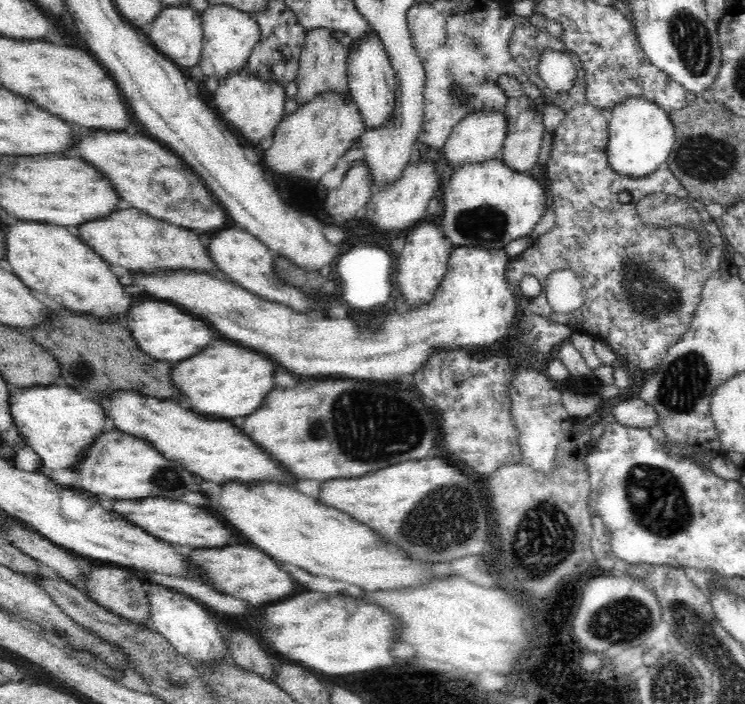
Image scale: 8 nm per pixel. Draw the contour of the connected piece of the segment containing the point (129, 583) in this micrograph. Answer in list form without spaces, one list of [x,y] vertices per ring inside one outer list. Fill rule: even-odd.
[[[94,566],[88,580],[84,581],[86,581],[86,588],[88,588],[87,594],[100,606],[136,624],[149,622],[150,603],[146,600],[142,579],[138,578],[138,574],[133,570],[116,566]]]

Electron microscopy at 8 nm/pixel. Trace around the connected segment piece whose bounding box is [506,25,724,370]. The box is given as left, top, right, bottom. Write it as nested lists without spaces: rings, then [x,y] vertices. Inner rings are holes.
[[[532,25],[517,26],[512,33],[509,49],[516,64],[524,70],[528,80],[533,82],[544,96],[560,110],[564,110],[565,118],[552,132],[552,149],[550,158],[546,163],[546,178],[548,178],[548,190],[552,194],[552,207],[555,212],[554,228],[546,234],[534,240],[533,244],[520,254],[512,257],[508,262],[506,278],[514,296],[518,298],[520,308],[524,313],[532,313],[547,318],[558,324],[567,324],[572,327],[572,332],[586,333],[595,341],[601,340],[609,344],[613,350],[625,356],[633,366],[640,370],[650,370],[667,355],[670,347],[680,342],[682,335],[690,328],[692,319],[701,302],[701,294],[706,280],[712,272],[720,268],[724,258],[724,240],[718,234],[716,246],[718,258],[716,262],[710,262],[710,256],[702,254],[698,246],[672,246],[672,230],[662,230],[662,227],[652,227],[644,224],[637,213],[637,205],[642,198],[655,193],[663,193],[677,198],[691,200],[696,210],[704,210],[706,205],[700,200],[690,199],[690,193],[682,187],[678,178],[669,169],[663,167],[651,173],[648,177],[626,177],[614,172],[610,167],[606,154],[606,145],[609,141],[608,113],[590,104],[586,98],[586,75],[582,68],[582,61],[574,51],[568,50],[561,38],[556,38],[542,29]],[[543,50],[557,50],[570,55],[574,66],[578,70],[578,79],[572,89],[566,92],[554,92],[540,78],[538,63]],[[622,191],[628,191],[632,200],[628,204],[622,204],[618,195]],[[556,270],[571,270],[580,277],[581,283],[586,289],[586,301],[581,308],[570,313],[556,313],[552,311],[546,297],[547,276]],[[524,276],[536,276],[541,284],[541,294],[537,298],[527,298],[520,290],[520,282]]]

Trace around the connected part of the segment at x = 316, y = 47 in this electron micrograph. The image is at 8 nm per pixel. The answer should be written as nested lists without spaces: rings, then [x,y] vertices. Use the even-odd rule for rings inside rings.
[[[312,28],[306,32],[305,43],[301,50],[301,59],[297,74],[297,94],[295,95],[298,106],[306,104],[319,93],[327,89],[334,89],[338,93],[349,92],[347,75],[347,56],[349,47],[332,38],[330,28]]]

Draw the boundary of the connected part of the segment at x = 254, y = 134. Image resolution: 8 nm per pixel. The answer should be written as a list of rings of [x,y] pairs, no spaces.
[[[245,68],[219,80],[211,103],[228,127],[244,138],[246,144],[258,144],[266,136],[272,136],[285,116],[284,102],[286,102],[284,86],[278,84],[276,80],[262,80]]]

